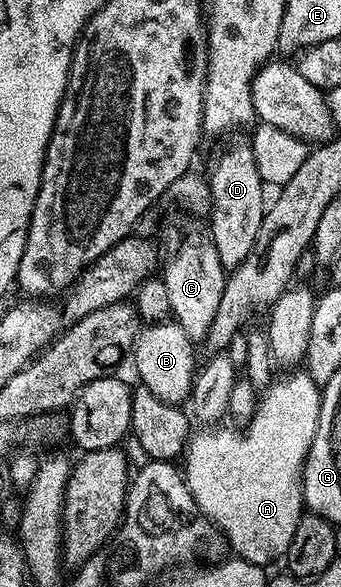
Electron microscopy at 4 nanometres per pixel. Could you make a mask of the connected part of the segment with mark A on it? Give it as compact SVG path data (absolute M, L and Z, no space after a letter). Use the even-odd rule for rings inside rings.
M287 372L284 378L275 378L271 386L268 387L266 393L258 399L255 414L251 417L251 421L246 423L242 428L236 428L234 425L224 424L216 425L214 428L203 428L200 432L192 433L185 451L185 459L187 458L187 466L185 465L185 477L187 479L187 487L193 496L193 500L197 504L197 508L206 518L208 518L217 529L222 530L224 536L227 537L227 545L238 557L243 558L246 562L252 562L258 566L266 567L267 562L275 562L284 557L289 548L289 544L293 540L293 532L297 532L297 524L299 517L305 512L305 503L303 500L303 465L307 459L309 448L315 439L315 433L319 427L319 404L321 401L321 388L314 382L311 375L306 372ZM227 486L251 486L244 494L239 494L236 498L231 498L227 502Z

